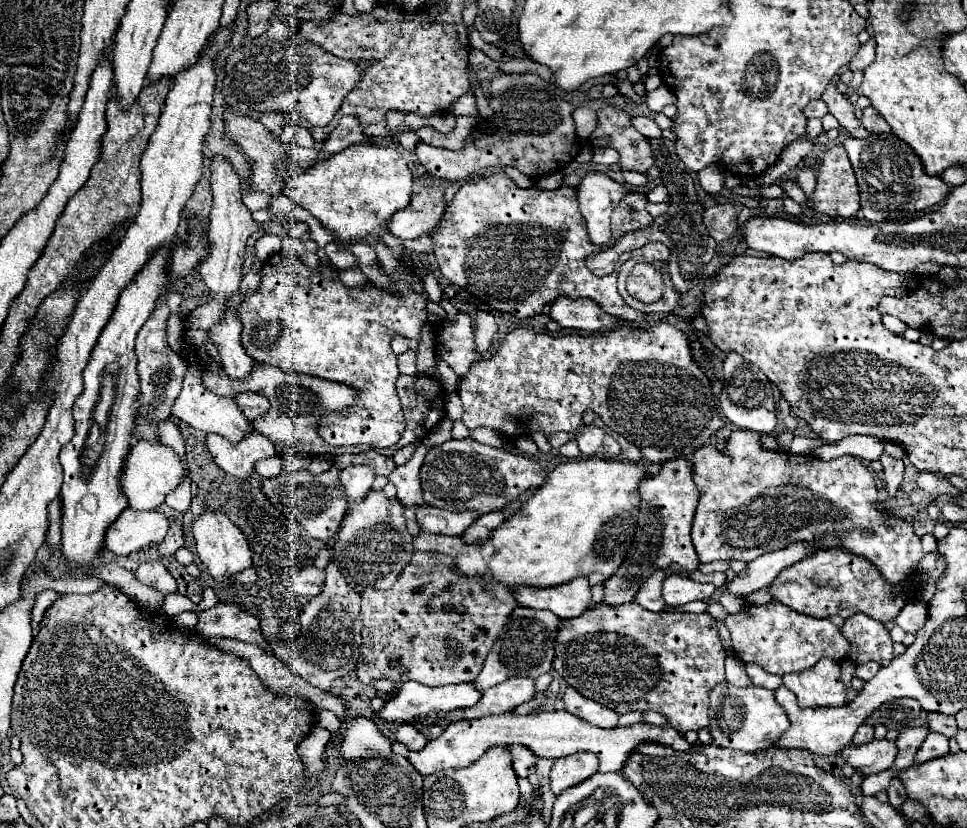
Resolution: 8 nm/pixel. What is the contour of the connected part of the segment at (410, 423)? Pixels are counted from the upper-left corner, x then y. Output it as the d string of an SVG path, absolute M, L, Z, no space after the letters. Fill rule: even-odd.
M400 375L398 381L396 381L396 391L400 395L402 411L404 411L404 417L406 417L406 431L404 431L402 439L394 447L377 450L386 456L392 456L397 450L406 447L406 445L410 445L410 443L422 441L430 433L430 429L436 423L440 423L444 419L444 415L446 415L446 411L444 411L446 391L444 391L444 387L440 385L440 381L436 377L426 377L426 375Z

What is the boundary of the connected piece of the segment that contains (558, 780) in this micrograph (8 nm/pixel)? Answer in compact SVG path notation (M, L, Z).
M576 753L572 757L560 757L554 761L550 771L550 785L554 795L564 789L582 783L598 771L598 757L594 753Z

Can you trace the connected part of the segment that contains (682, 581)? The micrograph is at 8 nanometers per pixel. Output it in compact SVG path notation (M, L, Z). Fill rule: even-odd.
M668 575L662 587L662 595L668 607L678 607L688 601L710 601L714 591L716 587L710 583L696 583L688 577L676 577L676 575Z

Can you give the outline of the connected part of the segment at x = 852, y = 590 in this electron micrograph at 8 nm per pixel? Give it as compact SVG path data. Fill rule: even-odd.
M840 547L818 551L812 557L806 557L804 561L798 561L796 565L780 571L780 577L776 577L776 581L768 587L768 591L774 601L788 605L790 609L802 615L810 615L810 617L840 615L848 619L854 613L862 611L882 623L892 621L900 613L900 609L910 599L914 599L912 581L890 585L880 577L880 573L876 573L872 563Z

